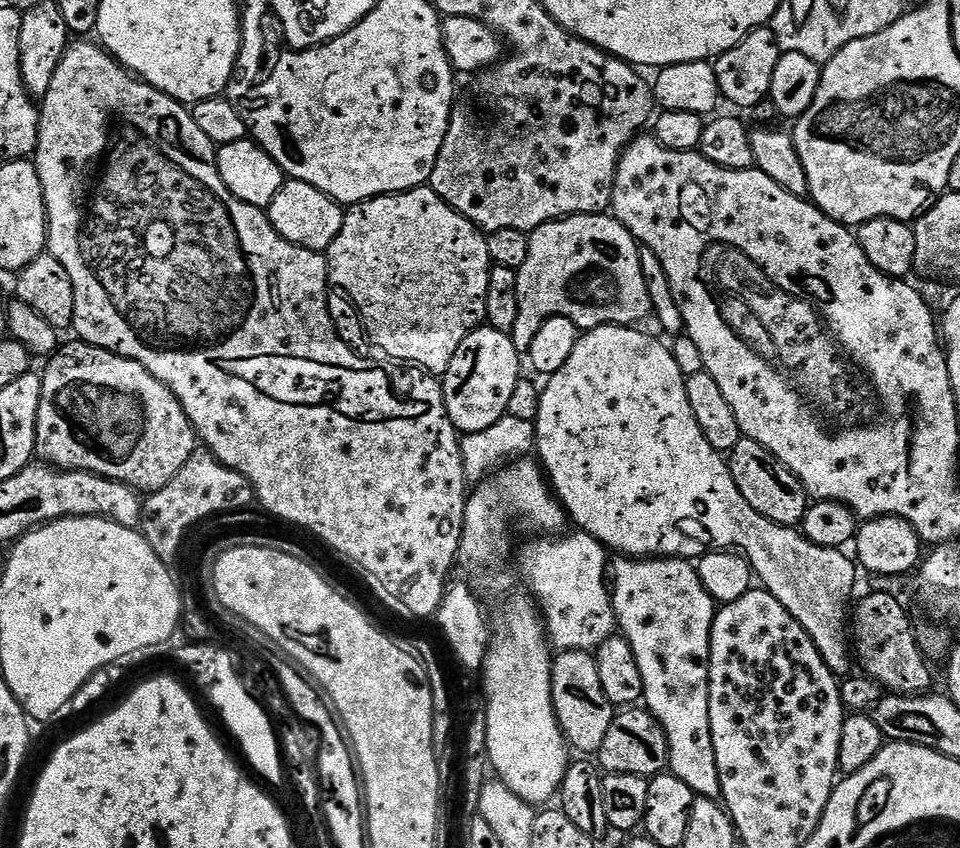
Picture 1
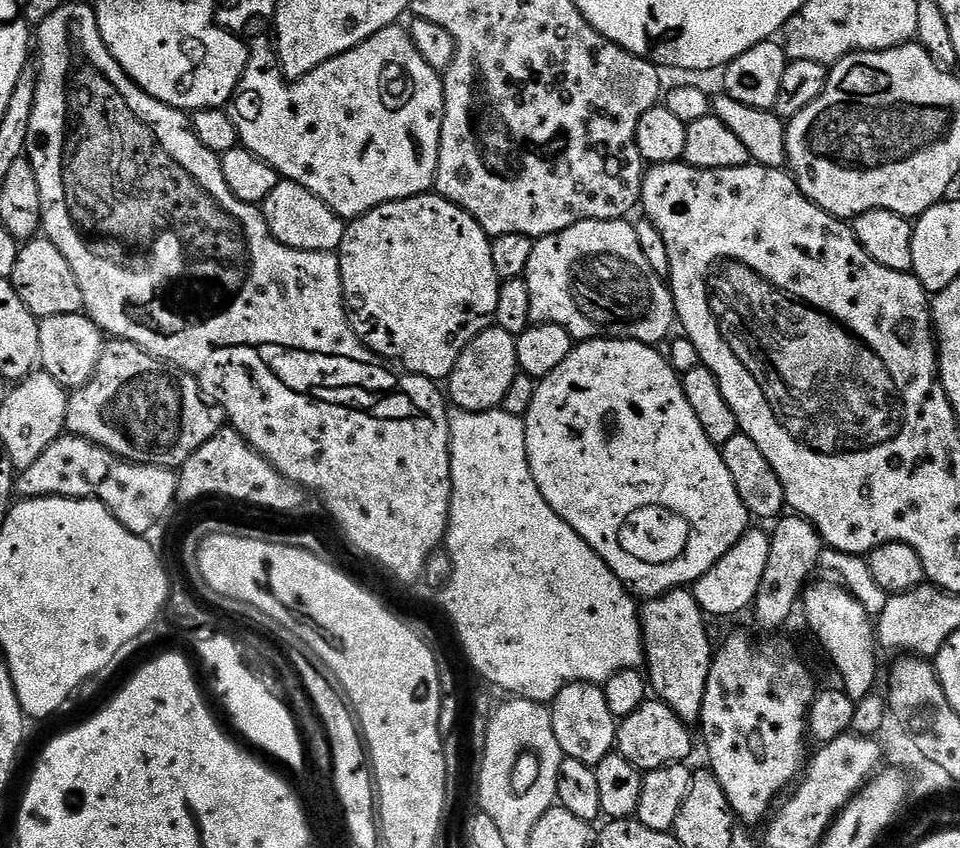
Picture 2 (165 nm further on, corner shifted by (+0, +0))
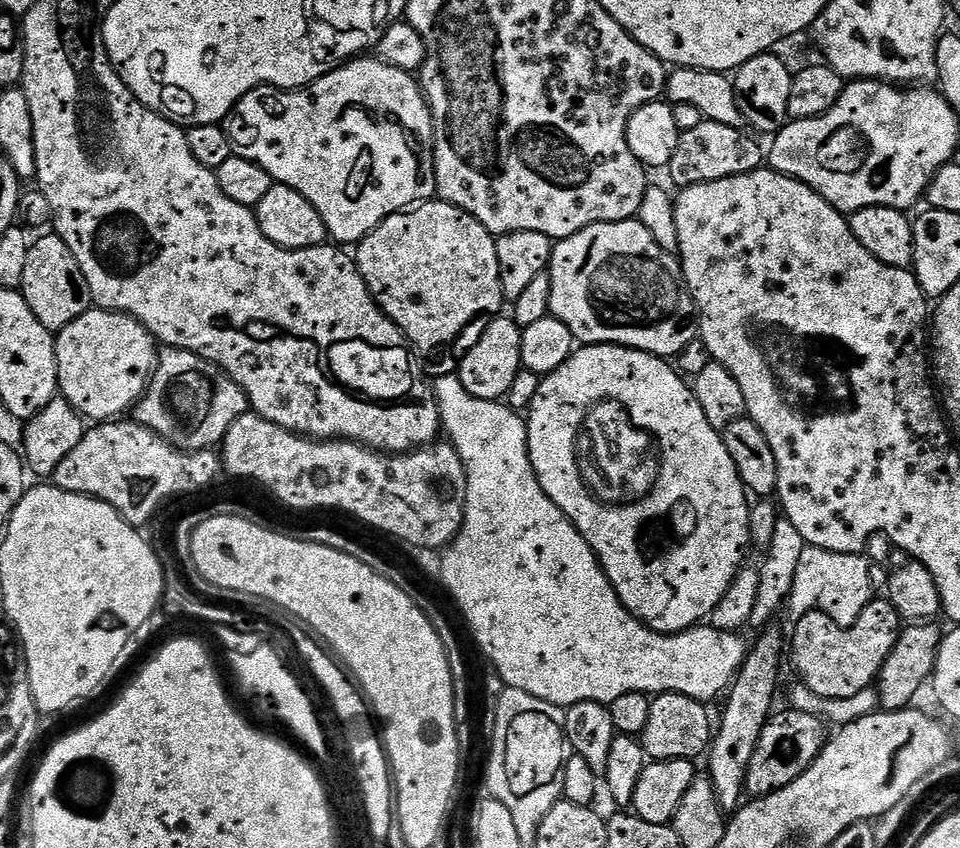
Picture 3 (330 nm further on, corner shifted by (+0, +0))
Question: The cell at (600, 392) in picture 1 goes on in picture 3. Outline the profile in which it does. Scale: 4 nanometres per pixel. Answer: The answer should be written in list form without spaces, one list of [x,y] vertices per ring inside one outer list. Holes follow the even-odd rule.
[[[617,344],[580,346],[568,357],[565,364],[558,366],[558,370],[541,379],[538,390],[526,409],[526,423],[530,462],[542,490],[548,495],[550,502],[554,502],[554,506],[558,506],[558,510],[562,510],[562,514],[570,518],[578,534],[586,538],[626,610],[630,610],[637,620],[656,632],[665,634],[685,632],[708,618],[740,571],[740,555],[743,554],[744,547],[749,547],[750,496],[726,450],[723,435],[714,426],[710,426],[710,422],[706,422],[702,408],[693,397],[689,381],[667,359],[640,352],[637,348],[623,348]]]

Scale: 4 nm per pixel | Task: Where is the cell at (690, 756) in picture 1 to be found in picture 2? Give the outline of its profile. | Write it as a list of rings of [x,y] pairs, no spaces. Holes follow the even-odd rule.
[[[687,587],[676,588],[665,596],[647,601],[640,614],[640,629],[644,632],[644,659],[650,688],[659,699],[692,726],[699,721],[706,694],[706,682],[712,669],[714,644],[704,625],[706,613],[701,610]]]

